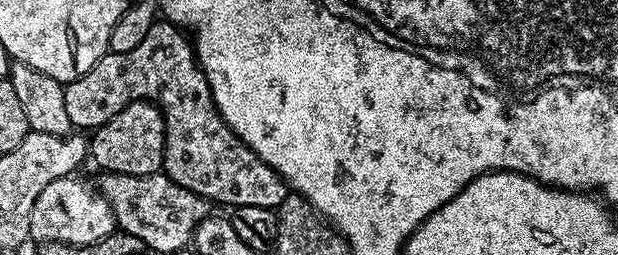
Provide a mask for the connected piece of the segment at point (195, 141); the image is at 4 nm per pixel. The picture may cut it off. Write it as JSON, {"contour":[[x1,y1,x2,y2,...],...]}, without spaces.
{"contour":[[170,21,155,22,141,45,129,49,129,53,108,50,89,73,66,84,63,92,65,110,75,129,105,125,109,117,117,117,125,105,138,99,155,104,165,121,163,171,177,185,185,185,212,204,224,203,227,209,241,205,277,209,289,193,287,182,229,129,213,101,188,32]]}

